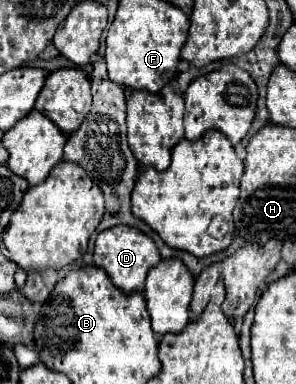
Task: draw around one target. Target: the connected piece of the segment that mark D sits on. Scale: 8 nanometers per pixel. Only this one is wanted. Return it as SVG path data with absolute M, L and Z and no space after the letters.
M115 225L115 227L109 227L105 231L101 231L97 235L97 241L95 241L95 251L93 251L93 261L95 265L103 267L111 281L125 293L133 293L133 291L143 291L143 285L145 285L145 275L151 267L155 267L159 261L161 261L161 255L153 243L153 239L135 229L135 227L127 227L127 225Z

